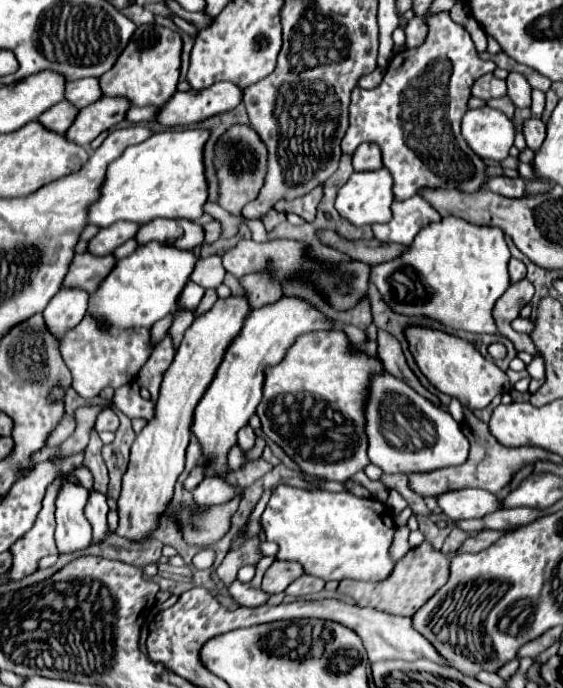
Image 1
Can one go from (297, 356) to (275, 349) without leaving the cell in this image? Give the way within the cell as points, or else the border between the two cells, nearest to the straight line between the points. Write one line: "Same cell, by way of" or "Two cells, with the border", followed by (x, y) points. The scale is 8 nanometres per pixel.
Two cells, with the border (256, 413), (257, 406), (262, 400), (265, 370), (269, 366), (280, 364), (285, 359), (289, 348), (297, 341), (299, 336), (334, 329)

